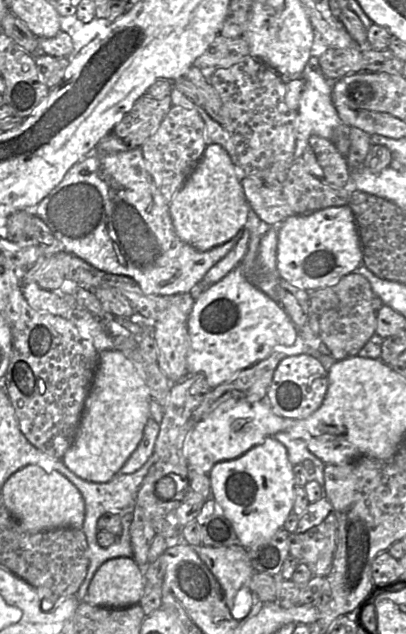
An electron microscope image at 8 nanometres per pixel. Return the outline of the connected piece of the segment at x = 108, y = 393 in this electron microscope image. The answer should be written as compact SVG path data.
M118 350L99 352L95 376L84 402L71 446L62 457L78 477L95 483L113 479L139 445L150 416L152 399L136 365Z

